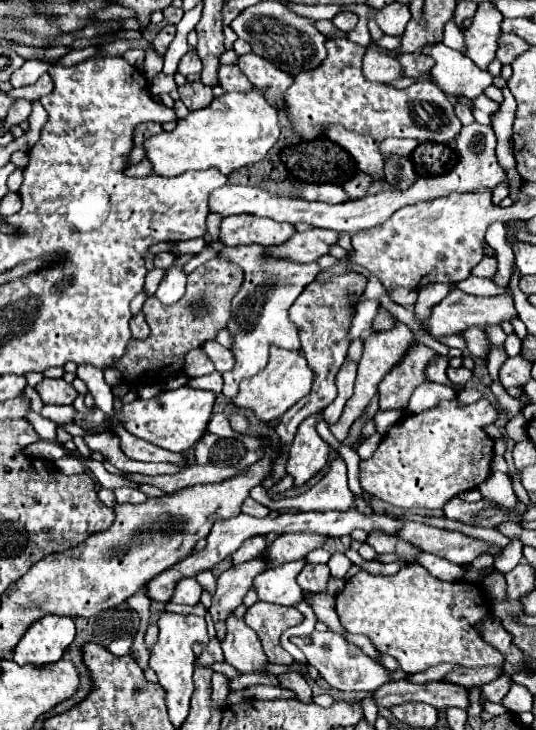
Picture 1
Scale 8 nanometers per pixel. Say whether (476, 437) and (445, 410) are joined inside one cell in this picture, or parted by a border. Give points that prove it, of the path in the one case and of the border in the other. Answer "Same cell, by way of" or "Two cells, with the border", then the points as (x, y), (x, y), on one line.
Same cell, by way of (470, 430)

